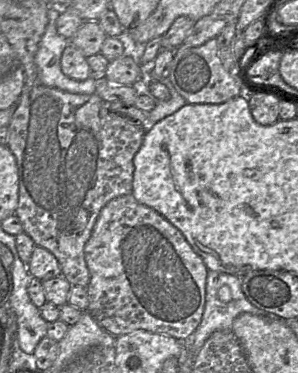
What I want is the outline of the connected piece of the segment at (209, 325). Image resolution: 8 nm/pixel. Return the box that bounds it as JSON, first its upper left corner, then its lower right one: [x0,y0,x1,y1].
[182,270,269,357]

